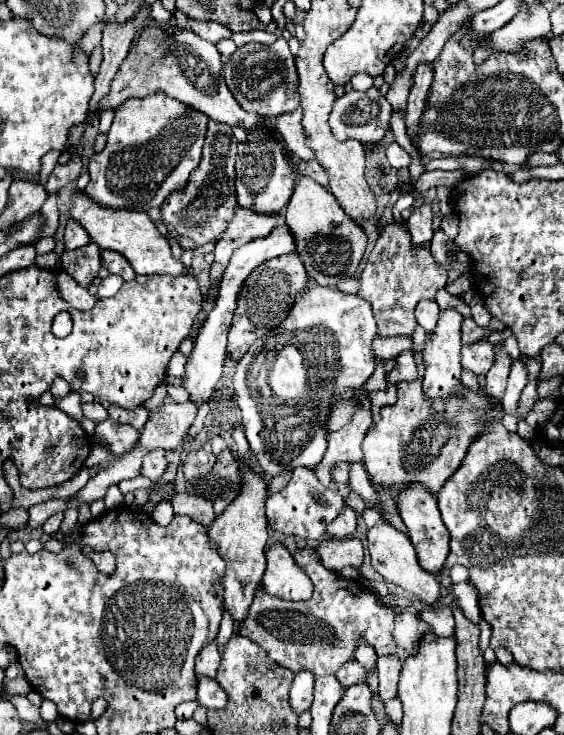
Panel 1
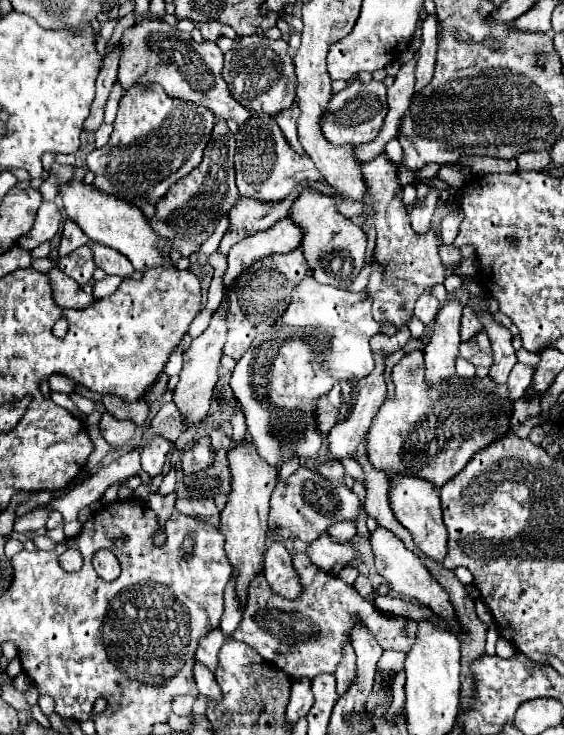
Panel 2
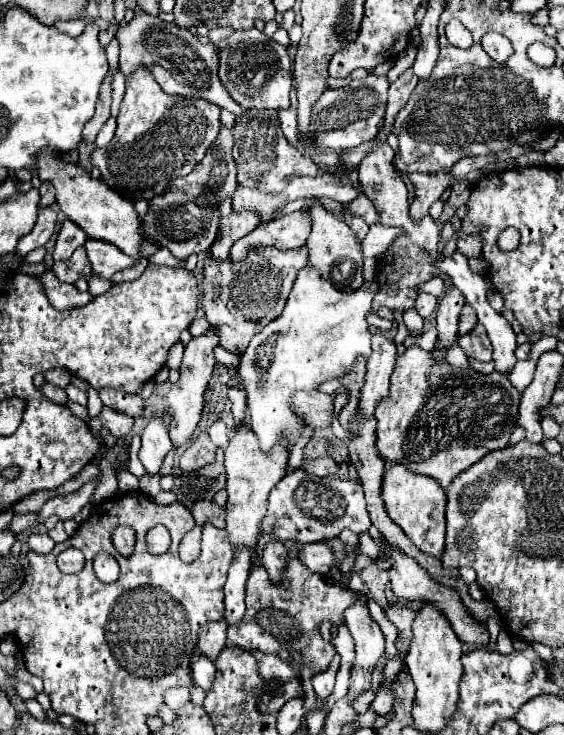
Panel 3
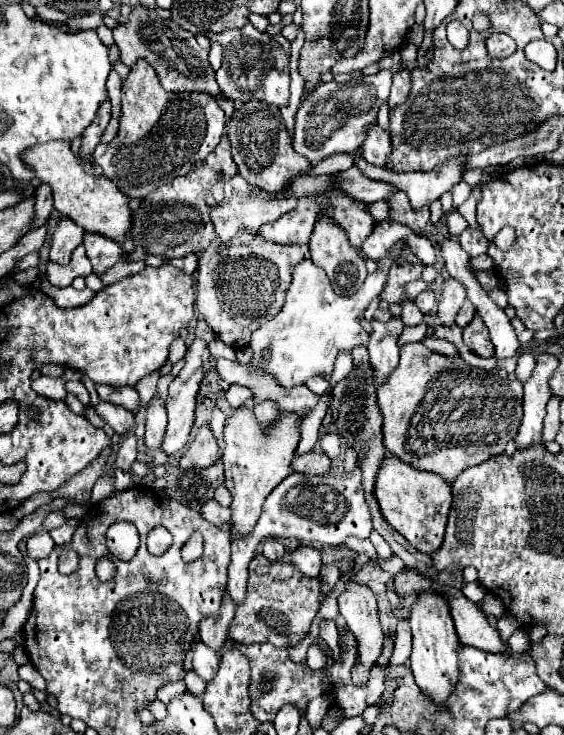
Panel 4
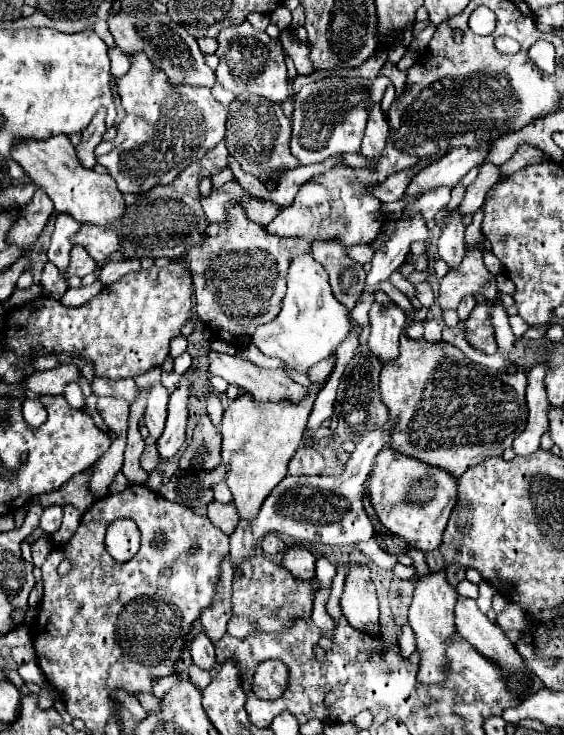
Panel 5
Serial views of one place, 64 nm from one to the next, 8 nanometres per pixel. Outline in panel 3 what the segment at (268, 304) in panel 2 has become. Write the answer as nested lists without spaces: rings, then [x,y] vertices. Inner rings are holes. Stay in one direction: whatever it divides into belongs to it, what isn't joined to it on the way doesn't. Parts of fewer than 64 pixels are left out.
[[[304,246],[296,250],[252,250],[240,266],[230,266],[230,262],[218,264],[214,258],[206,258],[202,306],[208,322],[220,330],[220,344],[224,350],[236,356],[244,354],[252,336],[280,316],[280,288],[292,288],[304,266],[308,266],[308,250]],[[216,292],[218,296],[214,298]]]

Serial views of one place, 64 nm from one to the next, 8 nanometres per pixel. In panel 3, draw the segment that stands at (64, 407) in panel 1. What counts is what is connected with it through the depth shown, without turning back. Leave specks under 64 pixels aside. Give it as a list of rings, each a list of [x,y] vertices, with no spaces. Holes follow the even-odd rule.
[[[44,384],[40,390],[42,390],[50,400],[54,400],[56,404],[62,404],[62,406],[68,404],[68,396],[66,396],[66,392],[64,392],[62,388],[52,386],[52,384]]]

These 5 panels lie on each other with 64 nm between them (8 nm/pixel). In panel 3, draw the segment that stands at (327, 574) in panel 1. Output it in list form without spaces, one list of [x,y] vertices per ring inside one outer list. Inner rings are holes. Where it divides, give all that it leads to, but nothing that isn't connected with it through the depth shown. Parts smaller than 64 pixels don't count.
[[[298,558],[288,562],[286,570],[288,584],[278,588],[270,582],[268,572],[256,562],[250,568],[250,578],[246,584],[246,614],[244,618],[228,630],[228,640],[246,650],[260,650],[264,654],[274,654],[292,668],[300,668],[294,660],[294,652],[302,656],[300,664],[310,668],[314,674],[328,670],[330,662],[336,656],[332,640],[322,638],[322,622],[330,622],[332,634],[344,624],[344,610],[356,602],[356,594],[350,588],[342,588],[338,582],[330,580],[324,574],[310,572]]]

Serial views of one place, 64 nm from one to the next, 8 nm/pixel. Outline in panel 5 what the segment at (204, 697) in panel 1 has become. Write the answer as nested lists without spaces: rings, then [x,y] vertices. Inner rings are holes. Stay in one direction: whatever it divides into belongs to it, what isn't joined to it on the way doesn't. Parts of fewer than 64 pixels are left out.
[[[204,632],[200,636],[196,636],[190,644],[190,654],[192,654],[192,662],[206,670],[206,672],[214,672],[216,668],[216,656],[214,656],[214,644],[208,642],[208,638],[204,636]]]

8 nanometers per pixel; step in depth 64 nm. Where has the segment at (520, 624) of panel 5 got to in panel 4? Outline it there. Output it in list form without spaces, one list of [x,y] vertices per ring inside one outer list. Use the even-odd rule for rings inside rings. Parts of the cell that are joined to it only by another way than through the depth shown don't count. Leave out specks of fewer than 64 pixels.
[[[502,616],[502,618],[498,620],[498,634],[500,634],[500,640],[502,640],[504,644],[508,644],[508,638],[512,636],[512,632],[514,632],[516,628],[518,628],[518,626],[516,626],[516,622],[512,622],[512,618]]]

